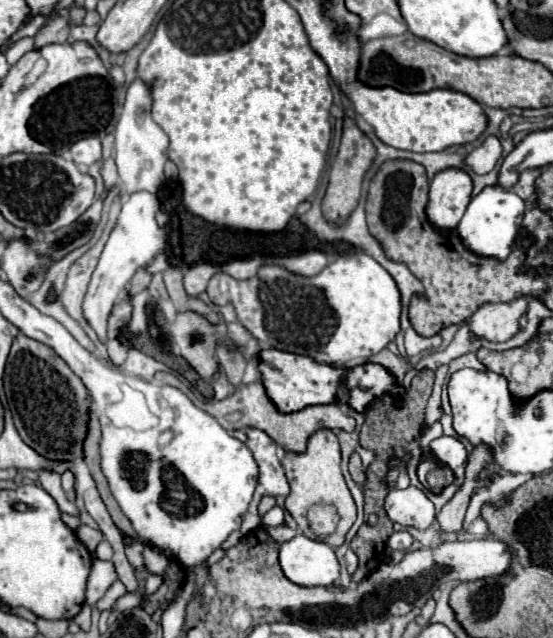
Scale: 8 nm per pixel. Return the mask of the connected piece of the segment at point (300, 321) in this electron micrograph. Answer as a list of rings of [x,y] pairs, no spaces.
[[[364,253],[342,255],[314,277],[290,275],[286,269],[270,265],[260,267],[258,275],[246,281],[238,281],[226,273],[216,273],[210,279],[206,293],[214,305],[232,301],[238,321],[242,321],[242,325],[258,339],[262,347],[276,347],[290,353],[308,355],[322,363],[350,365],[350,361],[366,361],[380,353],[400,333],[402,301],[398,285],[382,265]]]

